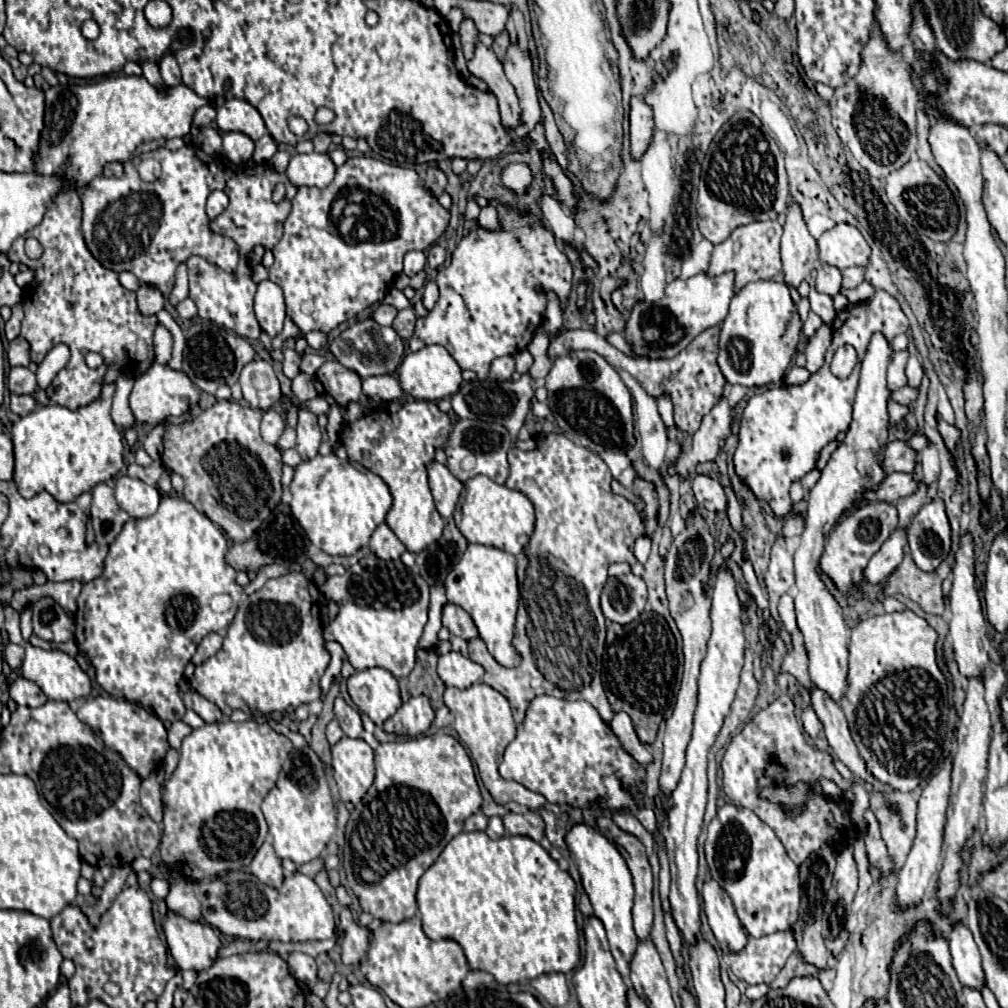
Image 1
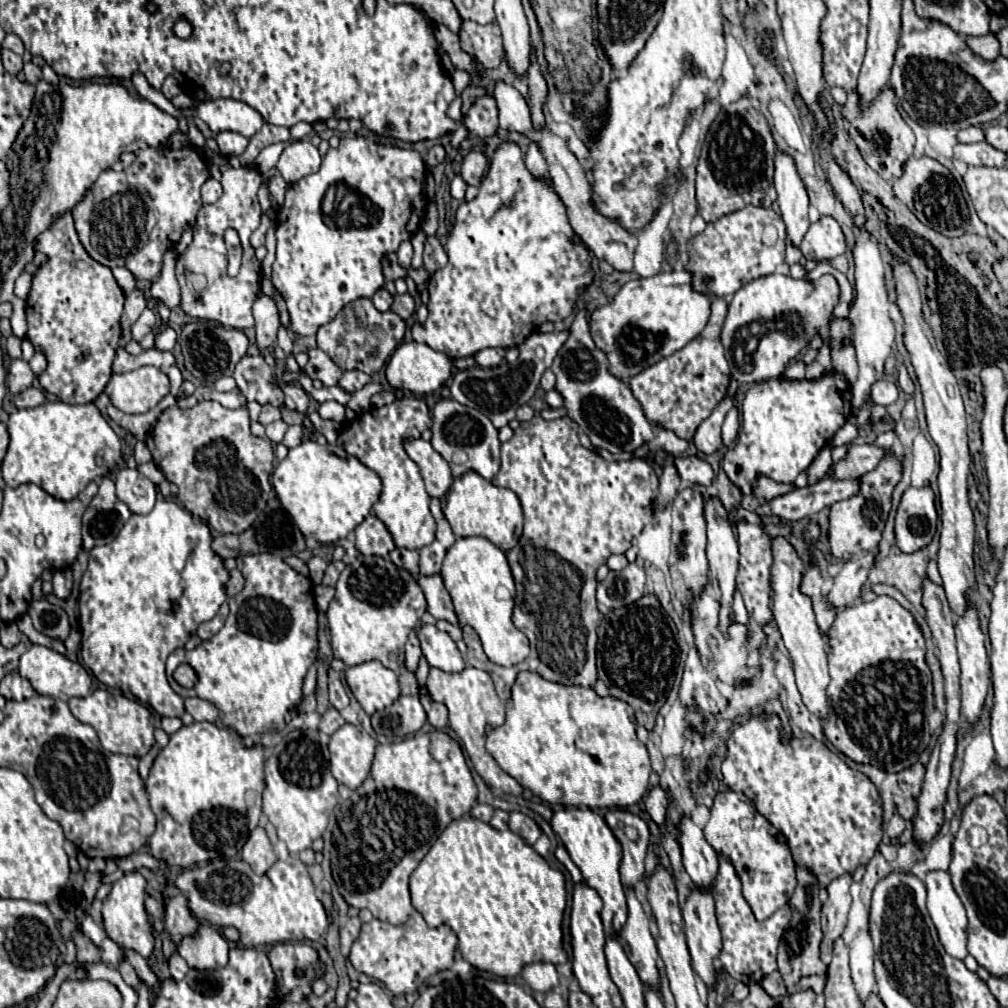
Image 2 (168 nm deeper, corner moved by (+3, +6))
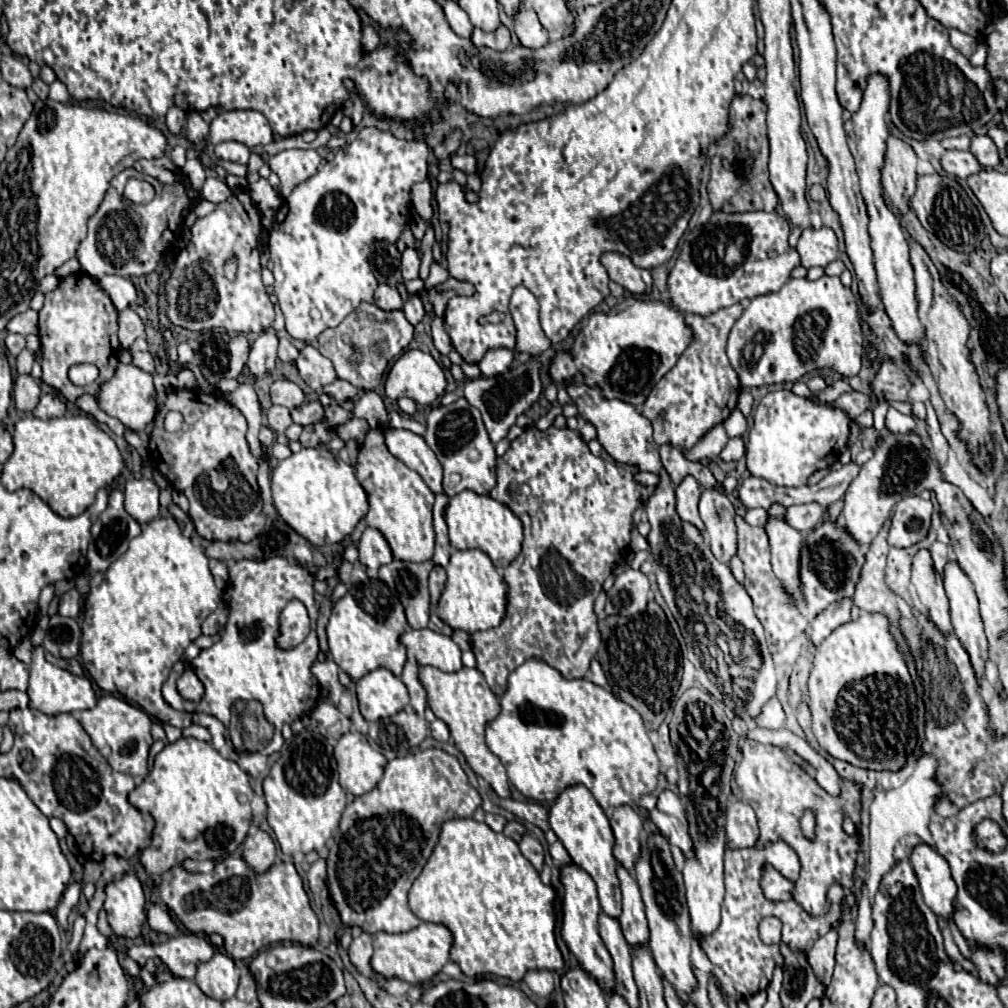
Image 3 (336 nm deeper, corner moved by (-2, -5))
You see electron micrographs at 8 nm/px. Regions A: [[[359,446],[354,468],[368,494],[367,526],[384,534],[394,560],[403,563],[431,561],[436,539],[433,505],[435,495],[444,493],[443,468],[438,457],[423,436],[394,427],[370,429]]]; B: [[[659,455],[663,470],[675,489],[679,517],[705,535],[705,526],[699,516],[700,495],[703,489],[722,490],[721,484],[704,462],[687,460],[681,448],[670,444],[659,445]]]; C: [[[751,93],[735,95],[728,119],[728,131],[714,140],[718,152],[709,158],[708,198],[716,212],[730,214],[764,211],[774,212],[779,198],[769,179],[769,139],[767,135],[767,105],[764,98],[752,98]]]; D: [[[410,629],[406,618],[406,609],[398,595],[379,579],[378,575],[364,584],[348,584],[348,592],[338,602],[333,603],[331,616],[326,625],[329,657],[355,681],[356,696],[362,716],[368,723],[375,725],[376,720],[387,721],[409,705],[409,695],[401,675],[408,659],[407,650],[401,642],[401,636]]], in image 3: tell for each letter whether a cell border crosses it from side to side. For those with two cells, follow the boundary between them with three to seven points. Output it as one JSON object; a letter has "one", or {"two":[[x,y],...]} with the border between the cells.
{"A":{"two":[[386,428],[384,430],[384,439],[387,449],[408,468],[413,469],[434,495]]},"B":{"two":[[674,488],[686,476],[692,476],[702,489]]},"C":"one","D":{"two":[[400,677],[389,669],[378,666],[355,681]]}}

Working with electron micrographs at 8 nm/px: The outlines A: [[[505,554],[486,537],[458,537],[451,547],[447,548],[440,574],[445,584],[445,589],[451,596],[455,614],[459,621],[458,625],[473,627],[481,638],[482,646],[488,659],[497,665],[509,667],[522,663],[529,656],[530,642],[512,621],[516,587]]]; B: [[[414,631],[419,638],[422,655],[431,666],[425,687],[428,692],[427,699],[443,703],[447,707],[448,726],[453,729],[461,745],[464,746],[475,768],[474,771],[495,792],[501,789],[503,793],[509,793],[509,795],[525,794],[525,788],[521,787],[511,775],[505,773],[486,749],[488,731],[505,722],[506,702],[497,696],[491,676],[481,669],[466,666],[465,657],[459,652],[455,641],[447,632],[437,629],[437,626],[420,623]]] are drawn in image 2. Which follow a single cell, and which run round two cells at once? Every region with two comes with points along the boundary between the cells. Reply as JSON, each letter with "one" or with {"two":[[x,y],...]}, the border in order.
{"A":"one","B":{"two":[[465,665],[456,672],[447,672],[436,666],[431,667]]}}

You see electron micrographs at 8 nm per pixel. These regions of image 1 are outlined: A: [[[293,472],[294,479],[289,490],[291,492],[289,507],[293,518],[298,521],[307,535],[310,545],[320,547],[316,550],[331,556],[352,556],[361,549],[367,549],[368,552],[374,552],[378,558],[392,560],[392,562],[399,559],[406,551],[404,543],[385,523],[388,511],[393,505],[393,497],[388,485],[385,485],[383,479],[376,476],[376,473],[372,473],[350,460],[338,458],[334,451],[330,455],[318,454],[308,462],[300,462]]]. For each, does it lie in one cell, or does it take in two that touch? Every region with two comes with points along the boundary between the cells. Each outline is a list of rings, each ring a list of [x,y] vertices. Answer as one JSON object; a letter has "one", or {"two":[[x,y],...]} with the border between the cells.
{"A":{"two":[[384,522],[371,534],[366,545],[367,548]]}}

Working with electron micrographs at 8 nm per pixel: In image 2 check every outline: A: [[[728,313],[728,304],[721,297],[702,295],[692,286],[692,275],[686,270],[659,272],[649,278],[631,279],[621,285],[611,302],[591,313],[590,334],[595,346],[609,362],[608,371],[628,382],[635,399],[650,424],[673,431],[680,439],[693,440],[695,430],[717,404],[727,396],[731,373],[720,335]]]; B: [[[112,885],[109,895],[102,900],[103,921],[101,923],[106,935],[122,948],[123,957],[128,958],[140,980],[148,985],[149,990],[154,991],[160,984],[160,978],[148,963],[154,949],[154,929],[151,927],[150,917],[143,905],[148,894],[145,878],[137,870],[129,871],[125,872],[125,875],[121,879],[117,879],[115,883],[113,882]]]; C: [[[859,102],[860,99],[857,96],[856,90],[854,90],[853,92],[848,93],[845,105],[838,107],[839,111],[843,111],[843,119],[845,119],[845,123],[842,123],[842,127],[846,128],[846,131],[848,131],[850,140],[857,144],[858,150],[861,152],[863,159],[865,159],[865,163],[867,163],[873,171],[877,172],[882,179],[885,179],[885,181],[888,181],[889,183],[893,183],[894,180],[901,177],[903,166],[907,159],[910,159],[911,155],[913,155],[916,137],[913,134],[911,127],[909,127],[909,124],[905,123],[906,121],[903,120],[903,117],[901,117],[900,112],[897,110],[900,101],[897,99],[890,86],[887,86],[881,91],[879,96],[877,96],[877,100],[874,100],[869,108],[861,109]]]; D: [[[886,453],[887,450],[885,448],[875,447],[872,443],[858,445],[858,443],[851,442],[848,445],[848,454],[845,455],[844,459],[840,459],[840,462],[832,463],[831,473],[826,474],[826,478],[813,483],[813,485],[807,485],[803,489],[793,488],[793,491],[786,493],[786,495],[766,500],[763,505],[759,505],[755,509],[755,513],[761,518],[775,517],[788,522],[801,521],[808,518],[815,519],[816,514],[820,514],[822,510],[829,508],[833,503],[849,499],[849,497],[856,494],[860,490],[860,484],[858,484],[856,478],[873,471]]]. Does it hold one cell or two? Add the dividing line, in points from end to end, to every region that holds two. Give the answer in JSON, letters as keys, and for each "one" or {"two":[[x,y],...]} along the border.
{"A":{"two":[[712,296],[709,305],[709,315],[703,328],[683,346],[634,374],[627,381]]},"B":{"two":[[122,948],[132,948],[147,960]]},"C":"one","D":{"two":[[826,478],[841,479],[855,479]]}}

